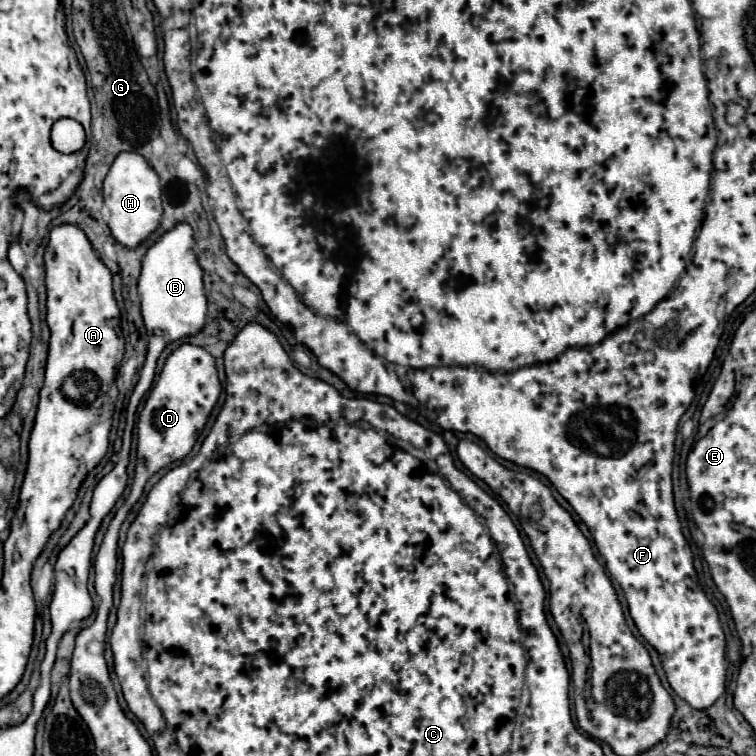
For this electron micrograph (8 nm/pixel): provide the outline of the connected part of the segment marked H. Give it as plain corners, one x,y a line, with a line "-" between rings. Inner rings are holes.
120,153
112,163
104,179
104,205
110,211
108,227
112,237
128,247
138,247
150,233
154,233
162,219
162,201
160,201
160,179
150,167
150,163
138,153

